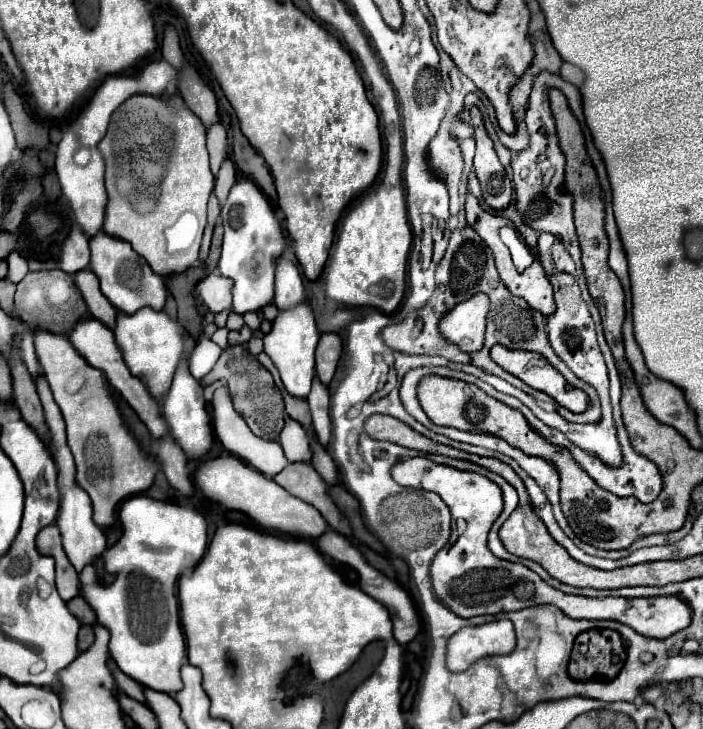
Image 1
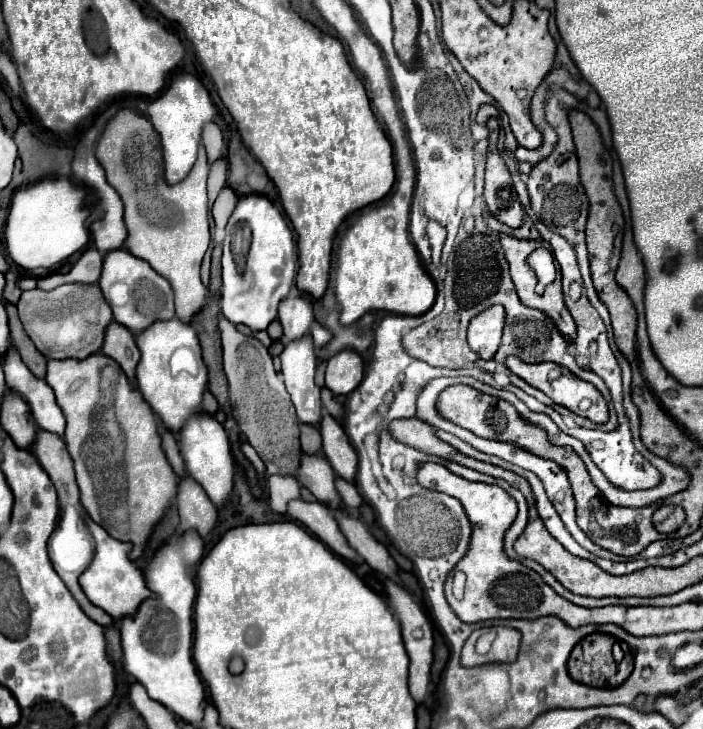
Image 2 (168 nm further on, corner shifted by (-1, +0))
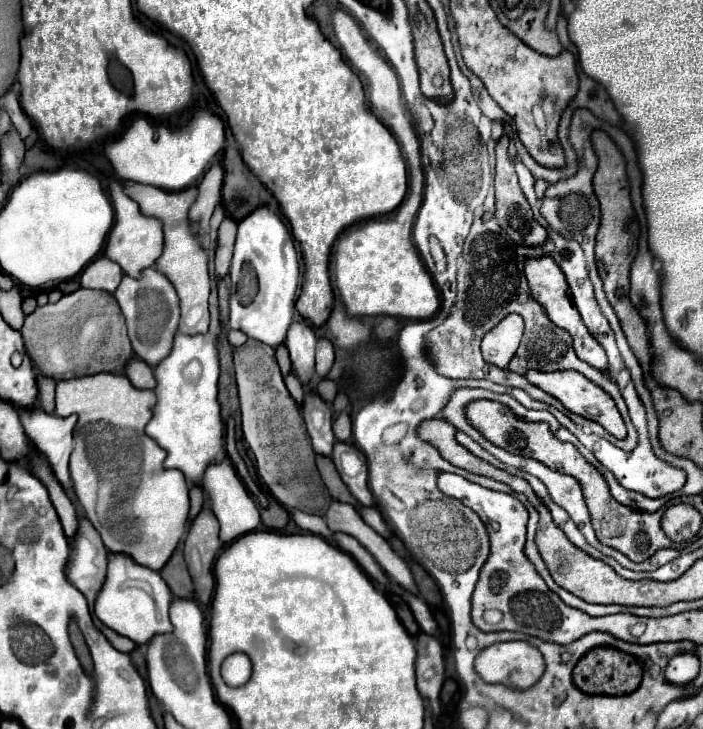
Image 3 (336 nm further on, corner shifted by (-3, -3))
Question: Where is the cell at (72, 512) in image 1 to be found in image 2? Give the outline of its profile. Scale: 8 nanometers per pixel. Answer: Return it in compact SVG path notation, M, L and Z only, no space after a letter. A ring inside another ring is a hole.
M86 516L86 522L90 526L94 540L96 540L96 556L94 556L92 564L86 568L86 572L80 576L80 586L82 586L84 594L88 596L88 600L94 606L108 612L114 620L120 620L122 616L134 616L138 612L138 606L144 600L154 598L154 594L146 586L144 570L136 562L130 560L132 544L124 544L124 542L114 540L102 526L92 522L88 516Z

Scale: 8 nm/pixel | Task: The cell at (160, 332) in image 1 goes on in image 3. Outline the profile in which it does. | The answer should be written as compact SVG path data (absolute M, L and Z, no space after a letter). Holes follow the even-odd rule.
M176 333L170 355L164 357L152 371L154 371L154 379L156 379L156 387L154 387L156 405L152 407L154 417L146 425L146 435L156 439L158 445L168 451L164 467L180 469L190 483L198 483L200 485L202 483L200 479L204 475L206 465L212 463L212 461L220 461L222 453L224 453L224 449L222 449L224 425L222 425L222 417L220 417L220 405L216 401L216 395L218 395L218 373L220 373L216 345L206 335Z

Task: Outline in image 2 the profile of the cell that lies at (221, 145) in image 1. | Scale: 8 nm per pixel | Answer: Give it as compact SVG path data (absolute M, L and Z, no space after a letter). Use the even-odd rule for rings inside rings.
M220 158L210 166L210 176L208 176L208 200L210 204L216 200L220 190L226 186L226 160Z

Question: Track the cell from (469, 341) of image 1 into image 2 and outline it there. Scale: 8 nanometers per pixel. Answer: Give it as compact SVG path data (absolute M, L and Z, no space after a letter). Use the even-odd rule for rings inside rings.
M494 304L492 308L472 318L468 326L468 344L480 358L484 360L494 358L500 346L504 320L506 320L506 312L504 312L504 306L500 304Z

